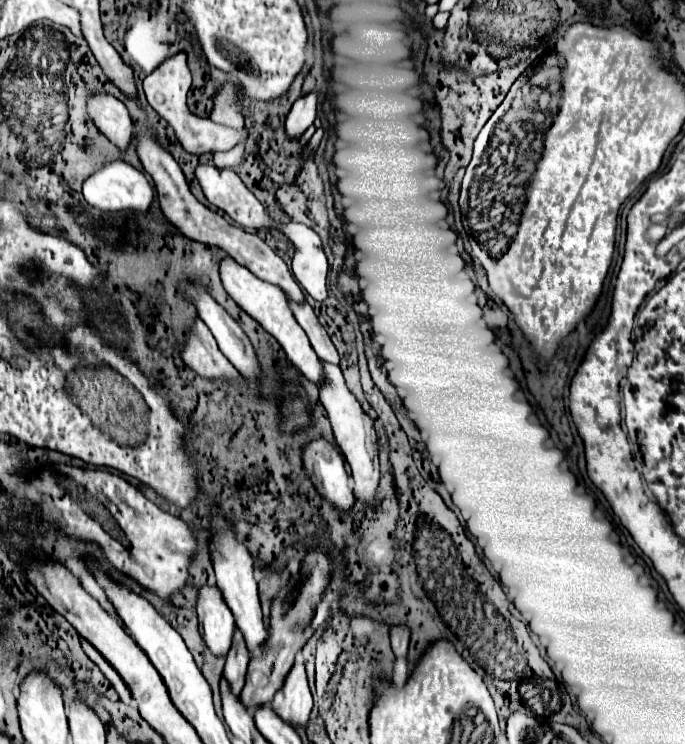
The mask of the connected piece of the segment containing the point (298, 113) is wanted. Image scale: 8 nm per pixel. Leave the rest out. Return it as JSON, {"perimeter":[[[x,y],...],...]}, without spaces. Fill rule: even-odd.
{"perimeter":[[[308,92],[302,98],[298,98],[286,118],[286,132],[290,138],[296,138],[312,126],[316,118],[316,106],[318,106],[318,92]]]}

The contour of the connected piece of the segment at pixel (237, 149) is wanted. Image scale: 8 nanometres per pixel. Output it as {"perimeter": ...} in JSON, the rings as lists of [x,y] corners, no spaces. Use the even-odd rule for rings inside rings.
{"perimeter":[[[244,142],[236,144],[228,152],[214,152],[214,166],[216,168],[236,168],[244,162]]]}

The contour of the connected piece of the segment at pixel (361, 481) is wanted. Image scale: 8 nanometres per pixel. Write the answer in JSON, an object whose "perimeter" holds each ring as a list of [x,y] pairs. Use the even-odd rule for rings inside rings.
{"perimeter":[[[324,362],[324,374],[326,374],[326,382],[324,382],[324,386],[320,388],[320,402],[322,402],[322,406],[324,406],[326,412],[328,412],[336,446],[340,448],[342,456],[346,458],[346,462],[348,462],[350,468],[352,468],[354,496],[356,496],[358,502],[362,502],[364,506],[372,508],[374,502],[376,502],[378,486],[380,486],[378,438],[376,438],[374,422],[372,422],[372,418],[362,410],[362,406],[360,406],[358,400],[352,396],[352,392],[346,388],[340,368],[336,368],[334,364],[326,364],[326,362]]]}

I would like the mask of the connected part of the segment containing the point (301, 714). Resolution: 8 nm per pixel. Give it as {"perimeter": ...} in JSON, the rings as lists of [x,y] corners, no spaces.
{"perimeter":[[[296,662],[284,680],[284,686],[272,700],[272,710],[290,726],[308,726],[312,712],[312,694],[308,688],[304,664]]]}

